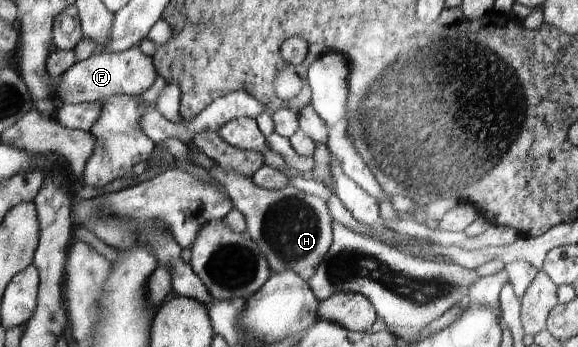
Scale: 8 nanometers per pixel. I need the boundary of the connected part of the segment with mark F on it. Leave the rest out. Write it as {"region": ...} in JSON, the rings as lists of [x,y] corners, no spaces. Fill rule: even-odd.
{"region":[[[132,47],[121,53],[100,50],[82,62],[75,61],[74,51],[53,49],[45,69],[48,78],[54,81],[55,98],[59,104],[71,105],[103,104],[116,95],[139,97],[152,88],[158,77],[152,58],[144,56],[139,47]]]}

